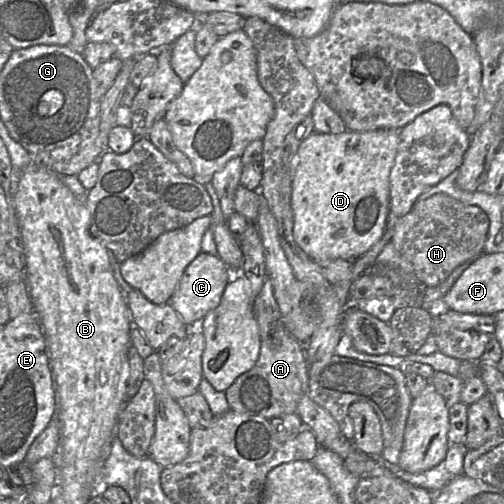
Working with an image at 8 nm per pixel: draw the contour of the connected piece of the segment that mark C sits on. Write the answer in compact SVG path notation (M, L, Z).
M200 252L186 267L172 294L169 304L188 327L197 329L202 320L220 304L224 290L232 277L232 271L217 254Z

